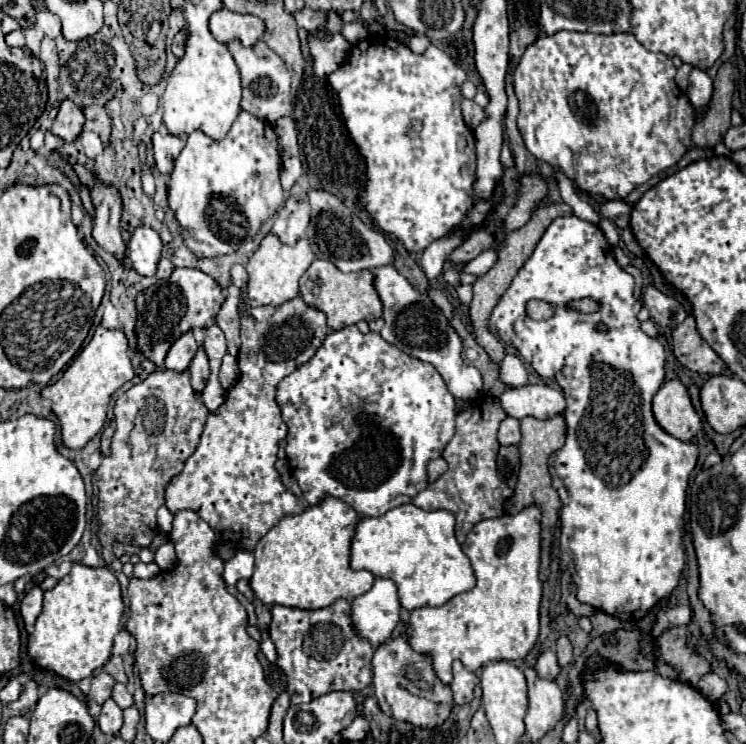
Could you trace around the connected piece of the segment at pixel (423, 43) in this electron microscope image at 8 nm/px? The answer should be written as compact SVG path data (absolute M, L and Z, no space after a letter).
M413 35L408 42L408 47L418 54L424 53L428 45L430 45L430 41L426 36Z

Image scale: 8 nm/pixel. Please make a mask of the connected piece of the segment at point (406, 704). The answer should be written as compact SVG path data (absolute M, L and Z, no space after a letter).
M406 637L386 641L376 649L372 659L372 673L372 685L378 705L396 721L404 721L414 727L434 727L442 723L454 707L452 691L436 677L430 657L412 651Z

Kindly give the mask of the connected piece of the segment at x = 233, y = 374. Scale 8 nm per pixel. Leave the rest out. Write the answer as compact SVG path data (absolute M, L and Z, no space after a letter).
M226 353L222 357L222 365L220 365L220 371L218 371L218 381L224 389L230 389L240 377L240 369L238 369L238 359L230 353Z

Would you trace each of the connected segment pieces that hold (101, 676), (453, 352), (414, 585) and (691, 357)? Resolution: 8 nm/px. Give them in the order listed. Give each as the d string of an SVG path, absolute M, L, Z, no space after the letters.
M104 671L94 673L90 677L90 681L92 681L92 687L88 691L88 699L90 701L96 701L98 705L102 705L112 695L112 687L114 687L116 681L108 673L104 673Z
M392 265L376 267L372 273L374 273L374 289L380 295L380 301L384 307L384 321L386 321L380 335L388 339L388 343L400 347L400 351L432 363L440 371L440 375L444 377L444 381L448 383L448 389L456 399L462 399L466 403L480 399L482 395L480 371L462 361L462 355L460 355L462 341L458 333L450 327L442 311L430 301L430 297L416 291L408 283L408 279L402 277Z
M412 503L394 507L380 517L362 517L358 521L350 545L350 567L392 579L398 587L400 605L408 611L444 605L476 583L468 557L454 537L454 515L450 511L424 511Z
M692 315L674 329L672 349L676 359L694 373L720 375L724 369L724 361L718 357L718 353L698 335Z

